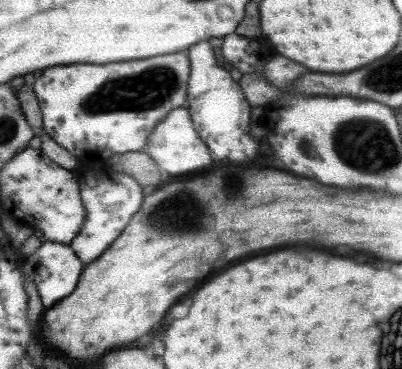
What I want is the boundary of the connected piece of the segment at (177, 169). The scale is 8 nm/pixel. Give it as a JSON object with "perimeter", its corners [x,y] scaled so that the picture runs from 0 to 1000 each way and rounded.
{"perimeter":[[[463,287],[425,298],[388,339],[386,358],[378,358],[366,401],[358,401],[356,409],[388,439],[393,455],[428,472],[428,477],[493,472],[493,466],[512,466],[527,450],[522,404],[488,358],[475,309]]]}

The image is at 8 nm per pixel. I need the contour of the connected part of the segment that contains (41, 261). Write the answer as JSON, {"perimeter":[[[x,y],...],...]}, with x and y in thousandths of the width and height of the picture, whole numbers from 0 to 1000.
{"perimeter":[[[112,653],[100,661],[100,672],[67,694],[60,710],[55,743],[65,745],[70,759],[90,770],[90,783],[104,810],[104,827],[124,837],[149,821],[149,813],[177,805],[187,794],[189,772],[197,770],[199,751],[214,715],[187,686],[187,675],[154,656]]]}

